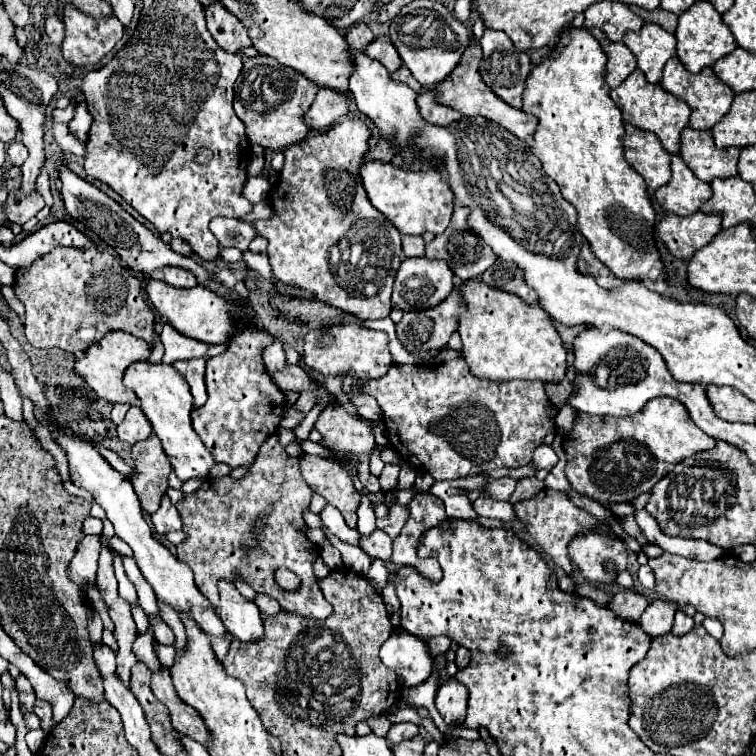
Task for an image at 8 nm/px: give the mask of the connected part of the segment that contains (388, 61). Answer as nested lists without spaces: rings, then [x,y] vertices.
[[[387,36],[375,38],[375,40],[365,48],[365,54],[367,54],[369,58],[373,58],[373,60],[379,60],[391,74],[393,74],[395,70],[399,70],[401,64],[403,64],[401,58],[399,58],[399,52],[395,50],[393,42],[391,42]]]

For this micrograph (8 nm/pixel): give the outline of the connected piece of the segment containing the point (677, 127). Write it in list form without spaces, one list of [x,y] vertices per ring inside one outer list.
[[[639,68],[635,72],[631,72],[629,78],[619,88],[611,90],[611,98],[619,106],[625,122],[657,134],[657,138],[661,140],[661,144],[667,152],[671,152],[671,154],[679,152],[681,132],[689,124],[689,116],[691,116],[691,108],[687,108],[687,102],[671,96],[667,90],[663,90],[661,84],[651,84]]]

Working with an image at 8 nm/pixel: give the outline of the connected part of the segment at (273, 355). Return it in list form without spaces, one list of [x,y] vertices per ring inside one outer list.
[[[275,340],[271,346],[265,348],[263,352],[263,360],[265,360],[265,366],[271,374],[279,372],[281,366],[287,364],[287,358],[285,358],[285,350],[283,350],[283,342],[281,340]]]

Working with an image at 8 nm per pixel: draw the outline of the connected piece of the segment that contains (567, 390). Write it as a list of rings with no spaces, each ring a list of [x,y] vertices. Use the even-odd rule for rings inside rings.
[[[569,366],[567,376],[563,378],[563,382],[561,382],[559,386],[545,384],[547,396],[549,396],[549,400],[551,400],[551,404],[553,404],[555,408],[561,408],[561,406],[569,400],[569,396],[573,394],[573,380],[575,380],[575,370],[573,370],[573,366]]]

